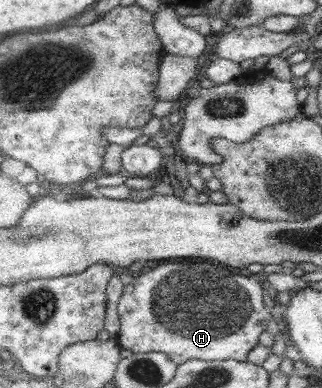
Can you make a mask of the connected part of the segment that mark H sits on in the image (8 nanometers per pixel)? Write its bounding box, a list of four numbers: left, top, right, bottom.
[117,257,275,364]

